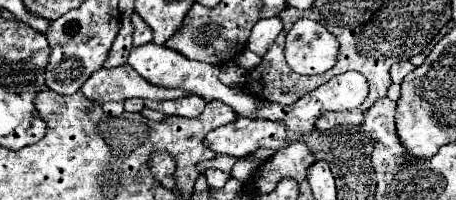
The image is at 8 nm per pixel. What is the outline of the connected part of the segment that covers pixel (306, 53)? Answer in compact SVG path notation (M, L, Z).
M300 19L286 35L286 61L300 75L320 75L336 65L336 37L312 19Z

